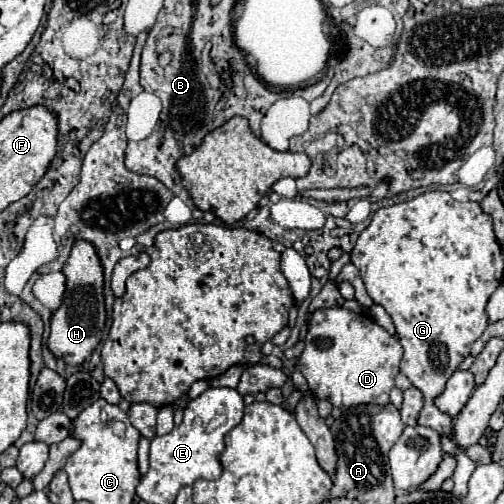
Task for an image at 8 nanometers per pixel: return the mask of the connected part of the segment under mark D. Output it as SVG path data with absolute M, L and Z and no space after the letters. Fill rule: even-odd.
M321 308L313 312L309 332L305 338L305 348L299 356L299 370L307 380L309 390L317 400L329 400L341 410L349 410L359 404L389 404L389 392L395 386L395 376L399 374L399 362L403 358L403 348L395 336L383 330L367 314L355 314L345 308Z

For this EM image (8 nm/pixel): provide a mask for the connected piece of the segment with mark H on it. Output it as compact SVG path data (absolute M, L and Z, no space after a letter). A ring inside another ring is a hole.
M77 240L73 252L63 268L67 276L67 292L63 304L51 318L51 336L47 340L49 350L55 358L63 358L71 366L81 366L91 358L93 350L99 346L105 328L105 304L103 304L103 268L95 254L93 244Z

